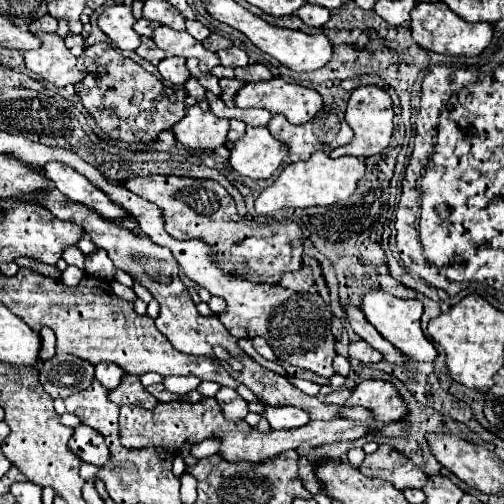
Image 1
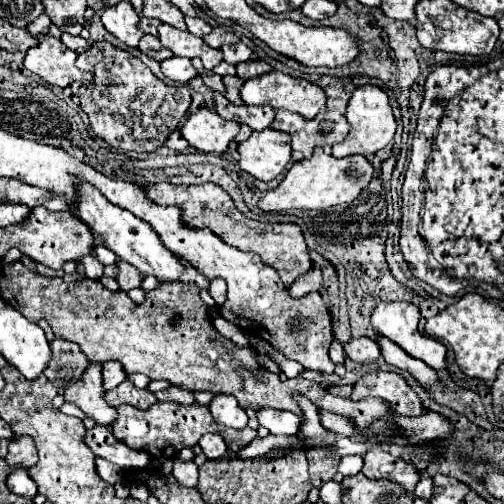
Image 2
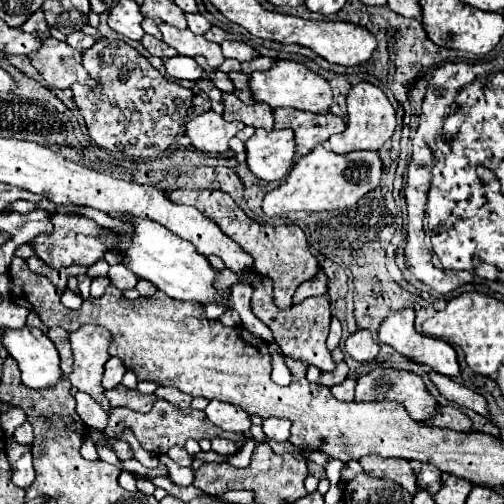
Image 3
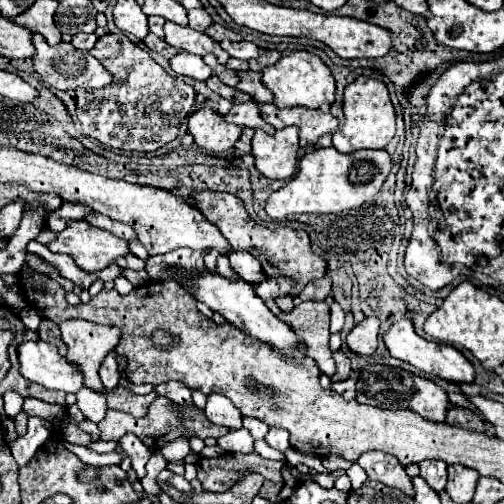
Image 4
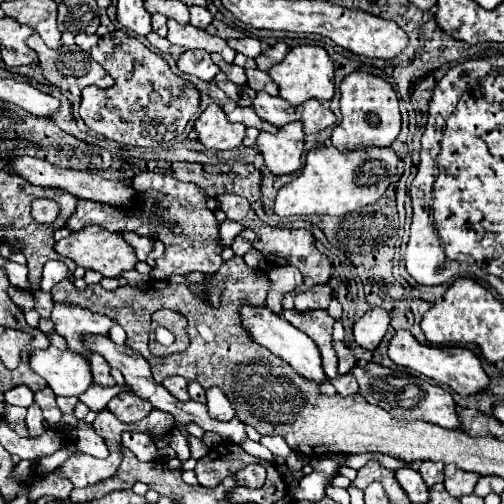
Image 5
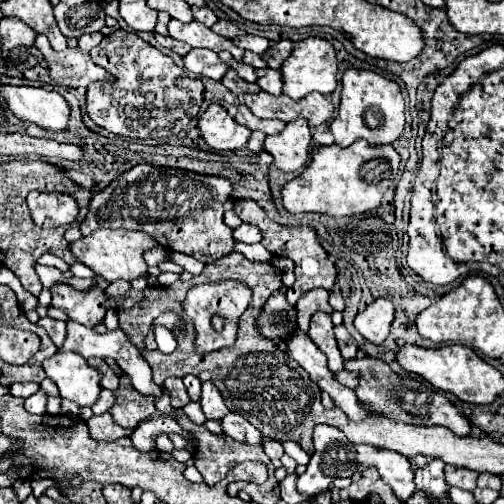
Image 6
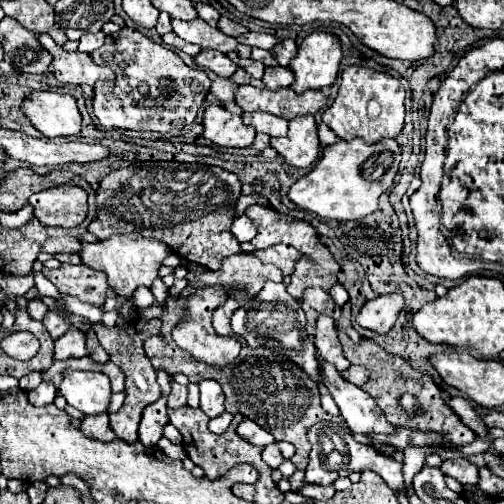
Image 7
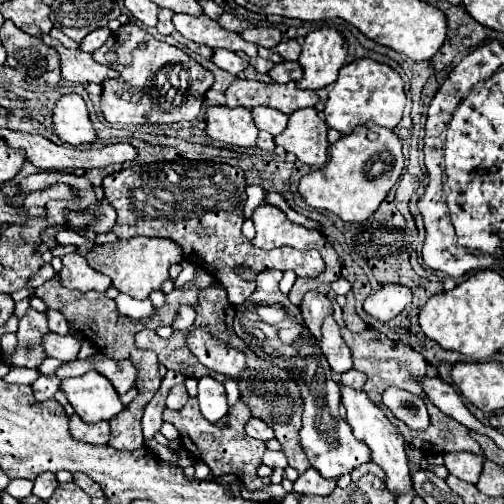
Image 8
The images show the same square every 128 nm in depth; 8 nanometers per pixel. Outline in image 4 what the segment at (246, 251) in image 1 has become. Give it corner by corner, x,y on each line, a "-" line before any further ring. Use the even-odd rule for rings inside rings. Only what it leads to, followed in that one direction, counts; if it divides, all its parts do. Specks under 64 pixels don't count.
202,192
196,194
194,200
198,202
198,210
206,216
208,222
212,222
222,236
232,244
234,250
248,250
254,258
260,260
262,270
266,276
276,278
276,276
290,276
296,280
296,286
290,290
290,294
286,294
284,298
278,298
276,304
284,310
290,312
294,306
294,296
298,296
304,286
312,280
318,280
326,274
326,260
316,256
312,252
310,246
310,238
304,230
292,230
292,228
278,228
278,230
270,230
264,226
258,226
246,212
244,204
240,198
236,198
234,194
228,192

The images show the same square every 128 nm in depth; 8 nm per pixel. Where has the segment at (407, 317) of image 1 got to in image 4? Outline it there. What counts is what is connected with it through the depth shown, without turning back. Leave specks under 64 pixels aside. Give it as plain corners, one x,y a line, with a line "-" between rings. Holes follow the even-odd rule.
400,320
396,322
386,334
384,334
384,344
390,352
390,356
402,360
402,362
408,362
412,366
416,366
420,372
424,374
434,374
442,380
448,380
448,382
454,382
454,384
464,384
464,382
474,382
476,378
476,372
474,372
474,366
472,362
460,352
456,350
454,346
448,346
448,344
438,344
438,342
432,342
432,340
424,340
420,338
416,332
414,332
414,326
410,320

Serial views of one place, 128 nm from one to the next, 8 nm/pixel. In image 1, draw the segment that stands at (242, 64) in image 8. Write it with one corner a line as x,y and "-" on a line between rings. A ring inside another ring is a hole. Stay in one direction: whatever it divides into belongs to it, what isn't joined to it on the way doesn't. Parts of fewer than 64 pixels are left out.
164,58
158,64
158,70
160,70
162,78
174,86
182,86
190,78
190,72
186,68
184,58

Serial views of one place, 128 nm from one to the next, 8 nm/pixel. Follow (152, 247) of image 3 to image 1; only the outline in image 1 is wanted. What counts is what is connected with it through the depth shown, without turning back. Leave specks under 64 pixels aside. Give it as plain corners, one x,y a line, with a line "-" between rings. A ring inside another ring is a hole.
52,162
52,164
44,166
44,174
46,174
46,178
50,178
54,182
54,186
68,200
78,202
108,220
128,218
128,212
124,208
120,208
118,204
112,204
112,200
108,200
108,196
104,196
104,192
96,190
96,186
92,186
92,182
86,176
82,176
80,172
76,172
74,168
60,164
60,162

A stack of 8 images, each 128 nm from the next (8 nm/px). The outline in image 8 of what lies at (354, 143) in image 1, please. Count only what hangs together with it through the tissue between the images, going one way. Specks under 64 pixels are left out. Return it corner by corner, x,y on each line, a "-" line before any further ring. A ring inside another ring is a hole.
360,58
340,68
338,80
332,84
324,106
326,124
342,134
350,134
358,124
366,122
394,128
402,118
404,100
404,80
394,68
370,58

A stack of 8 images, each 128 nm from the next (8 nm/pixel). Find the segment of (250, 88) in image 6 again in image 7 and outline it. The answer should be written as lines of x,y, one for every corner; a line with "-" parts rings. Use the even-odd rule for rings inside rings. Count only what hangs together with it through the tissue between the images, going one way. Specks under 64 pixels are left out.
238,68
234,74
232,74
232,78
234,78
234,82
236,84
252,84
252,86
258,86
258,88
262,88
264,86
264,82
262,80
256,80
256,78
252,78
244,68

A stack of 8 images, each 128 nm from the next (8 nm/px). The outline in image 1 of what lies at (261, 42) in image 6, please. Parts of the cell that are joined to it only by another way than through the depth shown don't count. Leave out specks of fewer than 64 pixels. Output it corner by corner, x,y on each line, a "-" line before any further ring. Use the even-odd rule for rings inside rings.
236,46
226,48
226,50
218,50
216,52
220,58
222,66
230,66
230,68
238,68
238,66
248,66
248,54

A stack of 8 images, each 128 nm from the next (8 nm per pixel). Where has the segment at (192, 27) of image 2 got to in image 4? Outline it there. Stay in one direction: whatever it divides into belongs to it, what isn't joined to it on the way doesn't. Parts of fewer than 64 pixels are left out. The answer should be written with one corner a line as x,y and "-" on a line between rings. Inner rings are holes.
204,8
190,10
188,16
190,16
190,28
194,28
194,30
204,32
204,30
212,24
212,18
210,18
210,14
208,14

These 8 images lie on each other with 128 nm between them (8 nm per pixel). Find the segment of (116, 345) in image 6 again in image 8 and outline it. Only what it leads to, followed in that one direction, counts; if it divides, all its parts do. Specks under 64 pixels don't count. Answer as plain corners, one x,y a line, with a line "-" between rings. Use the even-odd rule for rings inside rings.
48,332
42,336
42,348
48,358
70,362
70,360
76,360
76,354
80,350
80,340
74,334
60,336
56,332

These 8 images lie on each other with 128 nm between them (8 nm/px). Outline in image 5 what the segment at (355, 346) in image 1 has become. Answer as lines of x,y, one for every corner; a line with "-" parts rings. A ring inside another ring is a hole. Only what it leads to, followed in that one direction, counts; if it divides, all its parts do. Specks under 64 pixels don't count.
372,308
354,324
354,340
366,350
376,350
388,332
388,326
390,314
384,308

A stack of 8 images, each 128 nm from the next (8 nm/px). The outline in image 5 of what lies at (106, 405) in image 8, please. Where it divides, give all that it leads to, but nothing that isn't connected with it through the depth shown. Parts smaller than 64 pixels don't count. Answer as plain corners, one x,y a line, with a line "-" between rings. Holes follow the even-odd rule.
34,350
30,366
48,382
56,396
80,396
92,384
90,362
72,350

